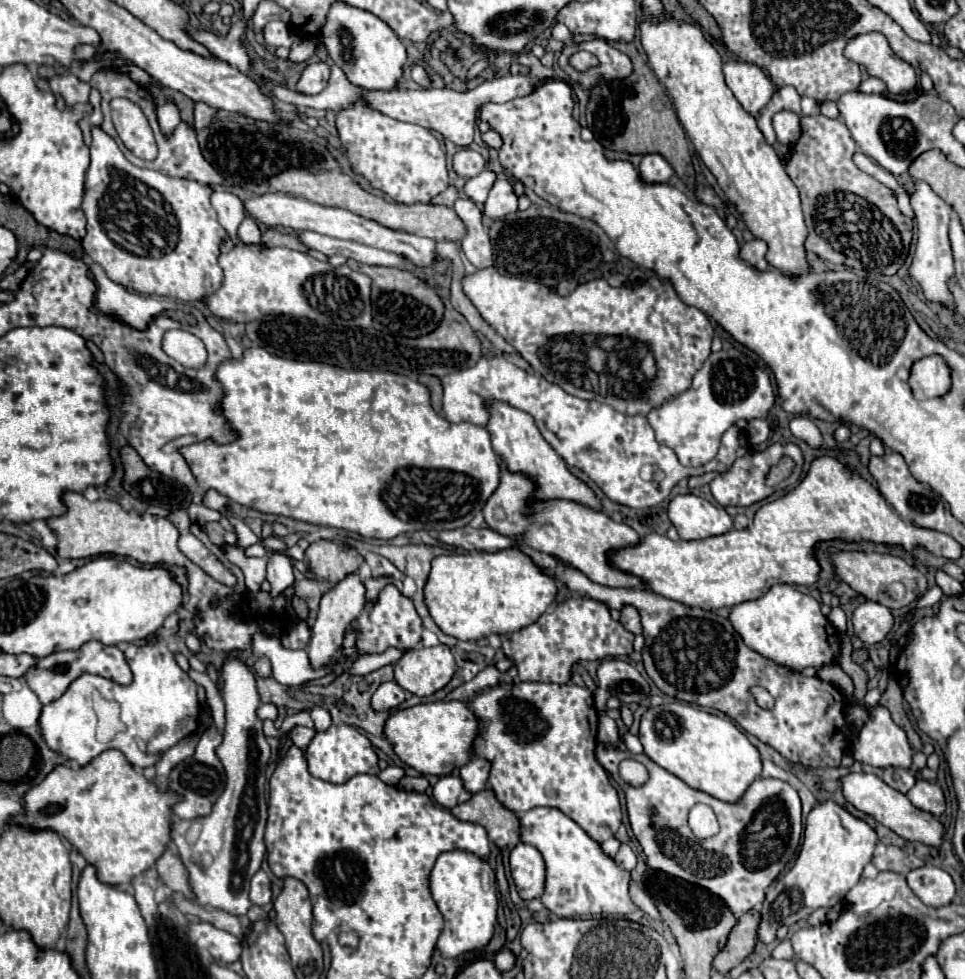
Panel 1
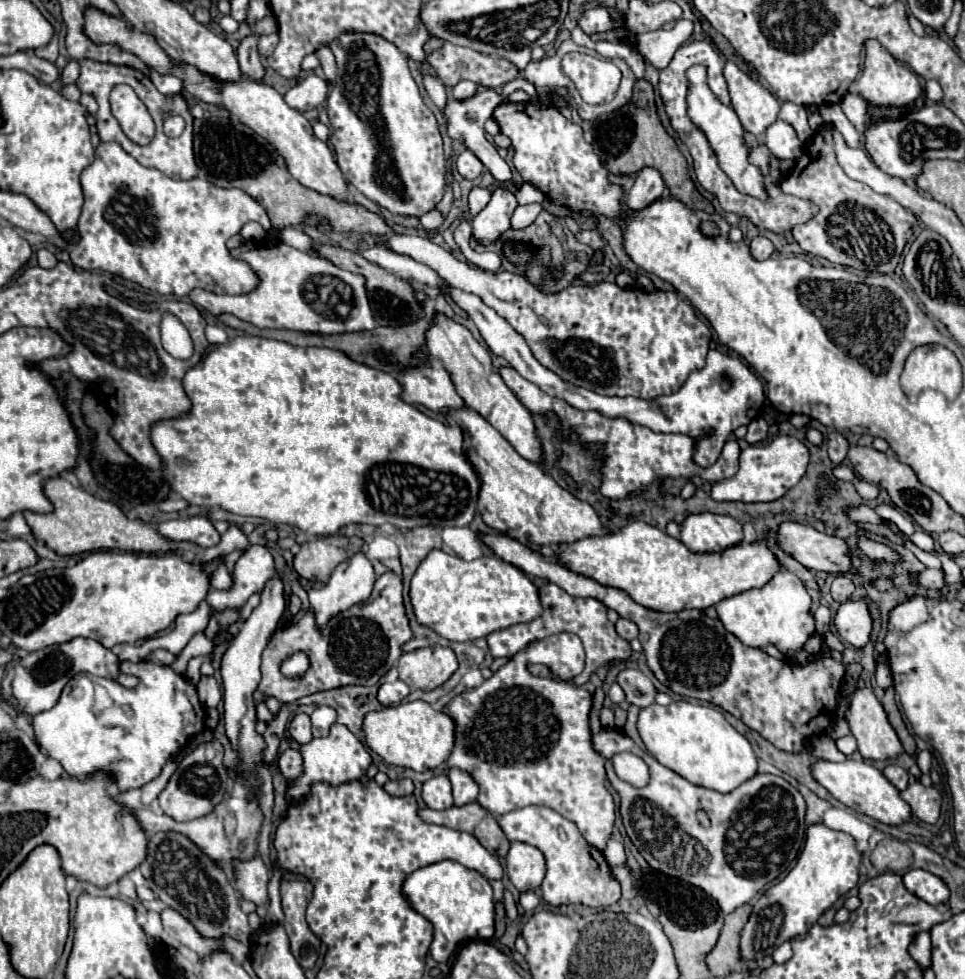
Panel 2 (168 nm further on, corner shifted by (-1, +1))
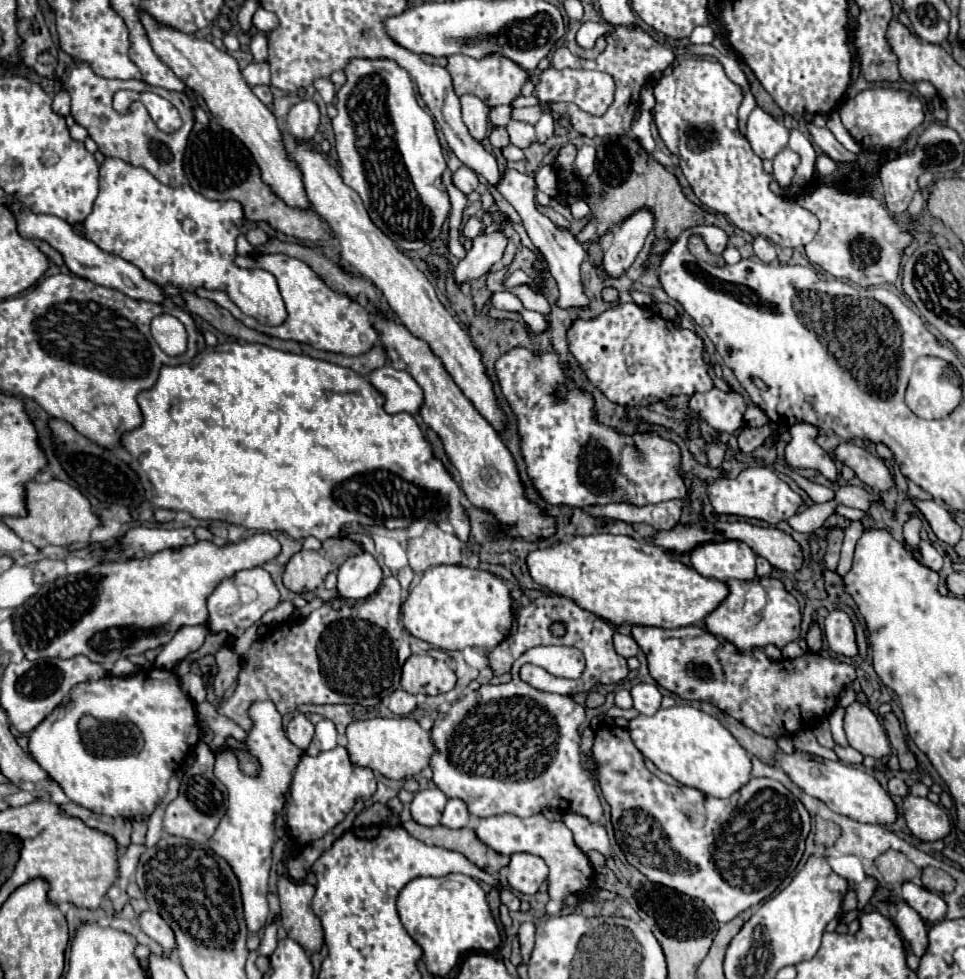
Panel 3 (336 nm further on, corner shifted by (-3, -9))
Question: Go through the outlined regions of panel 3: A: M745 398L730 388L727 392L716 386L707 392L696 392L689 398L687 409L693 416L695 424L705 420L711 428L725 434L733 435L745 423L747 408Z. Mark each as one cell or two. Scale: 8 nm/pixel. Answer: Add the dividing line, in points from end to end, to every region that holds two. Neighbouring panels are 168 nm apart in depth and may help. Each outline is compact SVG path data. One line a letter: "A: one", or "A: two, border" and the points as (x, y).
A: one

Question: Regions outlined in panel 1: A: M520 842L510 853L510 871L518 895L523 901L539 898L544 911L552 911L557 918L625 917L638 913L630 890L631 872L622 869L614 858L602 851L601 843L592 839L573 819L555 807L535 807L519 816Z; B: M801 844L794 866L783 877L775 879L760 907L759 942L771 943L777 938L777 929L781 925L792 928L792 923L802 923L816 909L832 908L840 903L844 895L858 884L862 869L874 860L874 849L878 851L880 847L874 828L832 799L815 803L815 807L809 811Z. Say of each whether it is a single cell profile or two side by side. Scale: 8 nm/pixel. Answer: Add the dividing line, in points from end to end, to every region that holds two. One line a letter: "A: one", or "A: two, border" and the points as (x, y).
A: two, border (521, 842), (531, 844), (543, 858), (545, 866), (544, 887), (542, 894), (538, 897)
B: one

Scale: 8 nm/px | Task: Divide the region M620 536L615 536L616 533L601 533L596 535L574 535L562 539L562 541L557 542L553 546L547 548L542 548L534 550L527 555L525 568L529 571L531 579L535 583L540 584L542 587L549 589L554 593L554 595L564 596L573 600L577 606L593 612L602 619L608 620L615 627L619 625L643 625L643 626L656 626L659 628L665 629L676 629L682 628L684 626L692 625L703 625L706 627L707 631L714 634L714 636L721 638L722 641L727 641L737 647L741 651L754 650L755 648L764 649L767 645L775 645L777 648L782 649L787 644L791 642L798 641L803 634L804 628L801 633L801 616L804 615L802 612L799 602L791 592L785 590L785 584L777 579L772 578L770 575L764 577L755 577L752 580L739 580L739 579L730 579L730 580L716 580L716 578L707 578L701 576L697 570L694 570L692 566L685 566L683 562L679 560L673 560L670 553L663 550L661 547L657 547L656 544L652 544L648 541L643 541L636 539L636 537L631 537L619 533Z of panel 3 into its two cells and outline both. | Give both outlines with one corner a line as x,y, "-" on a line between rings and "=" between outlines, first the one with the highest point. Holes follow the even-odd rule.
619,533
574,535
562,539
553,546
534,550
527,555
525,568
531,579
554,595
573,600
577,606
619,625
656,626
676,629
684,626
703,625
706,616
717,608
729,594
727,581
701,576
692,566
673,560
670,553
648,541
=
768,575
764,577
755,577
752,580
730,579
726,581
729,586
729,594
726,596
725,600
723,600
721,604
717,606
717,608
713,609
713,612
709,613
709,616
706,616
705,621
703,623
703,626
706,627
708,632
714,634
714,636
718,638
721,638
722,641
730,642
731,644
736,646
738,650
741,651
754,650
755,648
764,649
767,645
770,644
782,649
784,646
787,646
787,644
798,641
798,639
803,636
804,628
801,633
801,616
804,615
804,612
802,612
797,598
795,598
795,596
793,596
791,592
787,592
787,590
785,590
785,584
781,580
777,578
772,578
770,575

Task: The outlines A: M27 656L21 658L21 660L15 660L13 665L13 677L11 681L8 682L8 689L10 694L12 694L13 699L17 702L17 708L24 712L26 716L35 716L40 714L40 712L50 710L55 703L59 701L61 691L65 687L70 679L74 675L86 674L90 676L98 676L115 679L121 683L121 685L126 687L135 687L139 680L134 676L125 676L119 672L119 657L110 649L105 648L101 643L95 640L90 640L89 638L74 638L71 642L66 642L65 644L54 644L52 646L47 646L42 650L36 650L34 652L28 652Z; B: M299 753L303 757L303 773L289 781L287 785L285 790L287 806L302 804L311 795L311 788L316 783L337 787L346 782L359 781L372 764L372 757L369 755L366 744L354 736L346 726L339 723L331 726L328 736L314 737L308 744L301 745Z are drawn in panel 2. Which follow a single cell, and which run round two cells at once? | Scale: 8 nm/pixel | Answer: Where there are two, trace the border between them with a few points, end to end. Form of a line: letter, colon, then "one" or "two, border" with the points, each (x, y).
A: one
B: one

